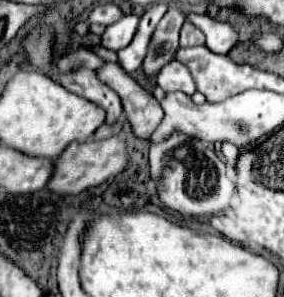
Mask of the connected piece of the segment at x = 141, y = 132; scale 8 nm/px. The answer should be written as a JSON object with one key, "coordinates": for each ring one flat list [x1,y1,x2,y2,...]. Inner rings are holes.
{"coordinates":[[106,61,96,71,96,77,120,95,126,119,130,121,134,135,138,139,148,139,164,117,160,103,144,87,140,87,128,73,124,73,122,67,116,63]]}

